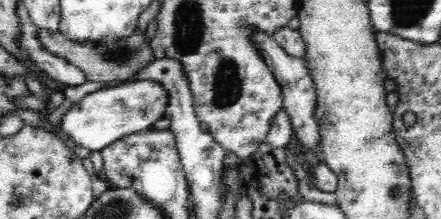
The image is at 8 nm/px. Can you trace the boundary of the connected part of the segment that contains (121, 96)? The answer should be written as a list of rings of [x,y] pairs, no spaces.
[[[144,80],[102,88],[89,93],[62,118],[61,128],[77,145],[100,151],[127,135],[150,130],[168,114],[169,95],[159,84]]]

